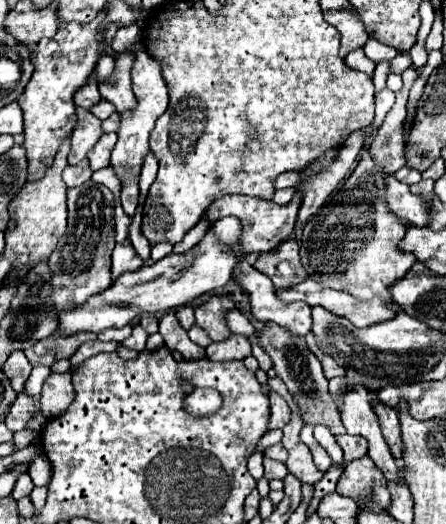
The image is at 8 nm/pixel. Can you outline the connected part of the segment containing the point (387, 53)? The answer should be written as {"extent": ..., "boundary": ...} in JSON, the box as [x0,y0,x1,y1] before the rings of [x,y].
{"extent":[365,37,397,63],"boundary":[[[371,37],[365,43],[365,55],[373,63],[381,63],[381,61],[391,61],[397,55],[397,49],[393,49],[393,47],[389,47],[389,45],[385,45],[385,43],[381,43],[381,41],[377,41],[377,39]]]}

